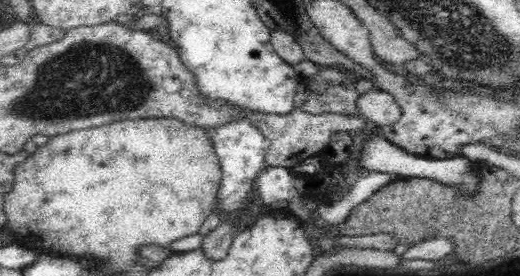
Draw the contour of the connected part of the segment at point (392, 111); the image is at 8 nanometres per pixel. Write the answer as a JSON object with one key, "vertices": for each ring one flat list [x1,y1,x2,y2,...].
{"vertices":[[374,88,358,97,356,108,358,115,383,127,396,122,402,114,402,109,390,93]]}

